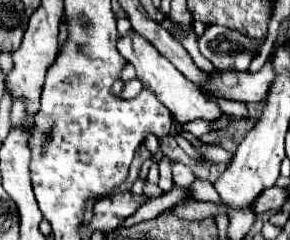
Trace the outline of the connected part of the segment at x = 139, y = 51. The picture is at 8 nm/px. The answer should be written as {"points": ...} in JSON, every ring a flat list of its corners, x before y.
{"points":[[130,29,126,35,122,35,118,39,116,47,118,47,120,55,128,63,132,63,136,67,136,73,138,73,138,79,142,81,142,85,148,91,152,91,158,97,158,101,162,101,172,111,172,115,176,117,176,121,180,121,180,123,188,123,188,121,194,121,194,119,214,121,214,119,220,117,222,111,218,109,218,105,212,103,212,101,208,101,208,99,204,99,200,95,198,87,192,81,188,81,170,61,166,61,166,57,162,57,154,49,154,45,150,45,150,41,146,41,146,37,140,37,140,33,136,33,134,29]]}

